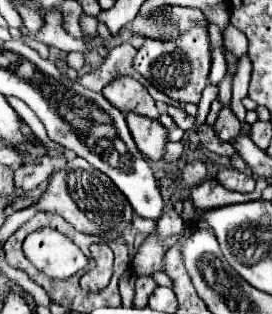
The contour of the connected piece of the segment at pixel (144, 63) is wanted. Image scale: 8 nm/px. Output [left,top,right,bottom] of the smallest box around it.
[134,26,212,104]

